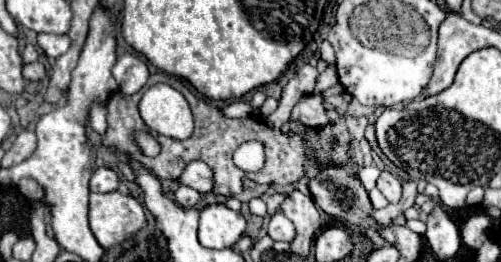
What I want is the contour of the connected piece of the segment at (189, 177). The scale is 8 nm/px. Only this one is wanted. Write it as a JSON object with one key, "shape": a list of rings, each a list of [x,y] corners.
{"shape":[[[197,160],[197,162],[187,164],[183,174],[179,176],[179,182],[185,186],[191,186],[191,188],[197,188],[197,192],[201,192],[201,194],[207,194],[213,190],[215,178],[213,178],[211,168],[205,162]]]}

